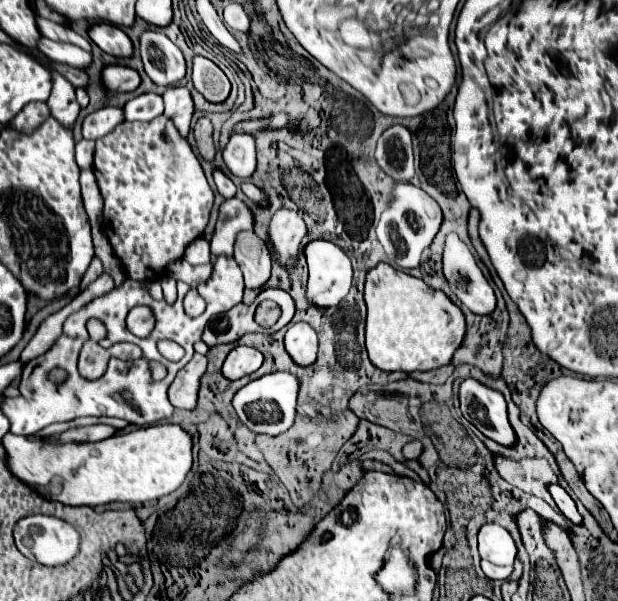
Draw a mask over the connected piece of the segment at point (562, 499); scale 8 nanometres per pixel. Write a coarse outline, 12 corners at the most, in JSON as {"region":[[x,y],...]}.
{"region":[[552,485],[558,509],[574,525],[582,525],[580,513],[560,485]]}

